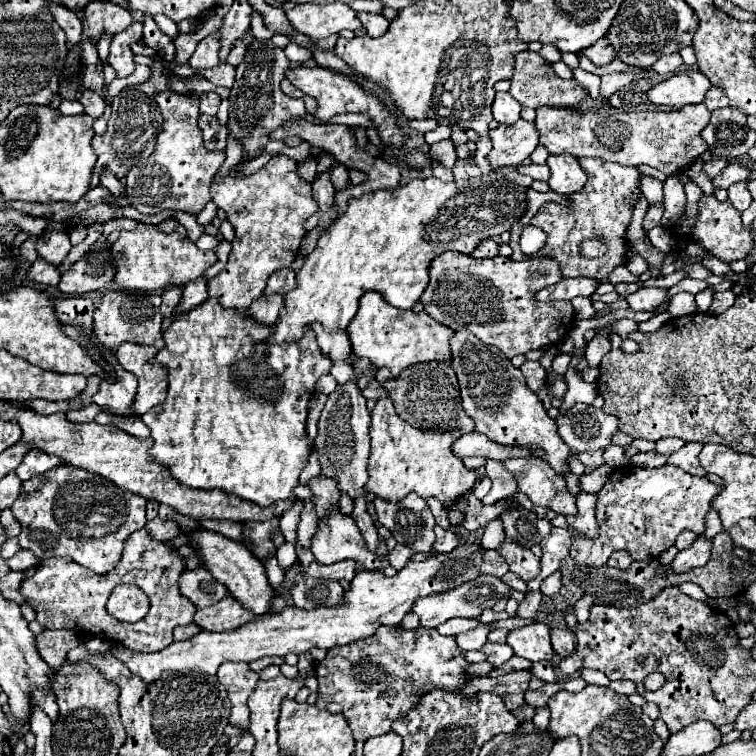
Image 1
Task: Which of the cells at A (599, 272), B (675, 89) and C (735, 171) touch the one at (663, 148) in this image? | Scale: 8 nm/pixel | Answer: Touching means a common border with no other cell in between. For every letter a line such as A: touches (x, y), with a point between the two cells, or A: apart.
A: touches (608, 161)
B: touches (679, 107)
C: apart

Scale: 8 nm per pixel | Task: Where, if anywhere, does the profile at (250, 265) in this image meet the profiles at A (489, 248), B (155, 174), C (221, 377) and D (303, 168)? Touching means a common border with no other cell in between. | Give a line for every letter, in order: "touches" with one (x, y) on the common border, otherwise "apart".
A: apart
B: touches (210, 191)
C: touches (226, 307)
D: touches (300, 176)

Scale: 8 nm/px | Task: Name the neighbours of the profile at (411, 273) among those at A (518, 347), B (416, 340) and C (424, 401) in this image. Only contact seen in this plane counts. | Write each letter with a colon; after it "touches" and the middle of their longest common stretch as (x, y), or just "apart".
A: touches (433, 259)
B: touches (382, 297)
C: apart

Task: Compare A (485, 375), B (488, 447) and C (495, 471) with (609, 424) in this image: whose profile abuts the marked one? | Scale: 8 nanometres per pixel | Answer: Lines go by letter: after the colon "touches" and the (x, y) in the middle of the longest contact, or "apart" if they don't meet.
A: touches (561, 437)
B: apart
C: apart

